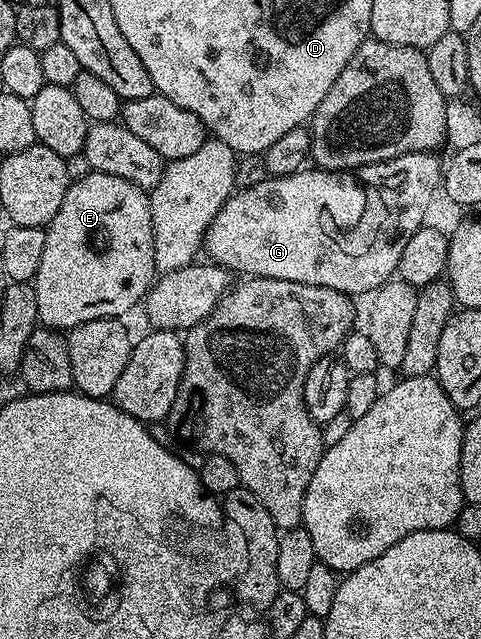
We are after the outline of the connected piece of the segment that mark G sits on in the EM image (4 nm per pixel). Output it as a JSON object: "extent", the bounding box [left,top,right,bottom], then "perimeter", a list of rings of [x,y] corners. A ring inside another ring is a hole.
{"extent":[204,152,444,295],"perimeter":[[[433,152],[405,153],[375,165],[364,165],[357,172],[307,167],[292,175],[284,175],[283,177],[267,176],[266,181],[258,181],[255,185],[248,186],[247,189],[239,188],[230,194],[228,200],[220,207],[216,219],[212,219],[212,223],[208,227],[204,242],[204,253],[210,256],[207,258],[213,264],[221,265],[223,269],[233,271],[235,274],[237,274],[236,272],[242,273],[238,275],[271,277],[272,279],[284,279],[292,283],[319,285],[320,287],[335,289],[347,295],[355,295],[354,293],[373,294],[375,289],[386,284],[397,274],[400,255],[404,255],[404,247],[408,243],[408,239],[412,239],[412,235],[416,235],[416,231],[422,228],[427,220],[426,212],[429,211],[430,204],[434,201],[434,188],[437,190],[441,186],[444,176],[443,162],[438,162],[434,156]]]}

